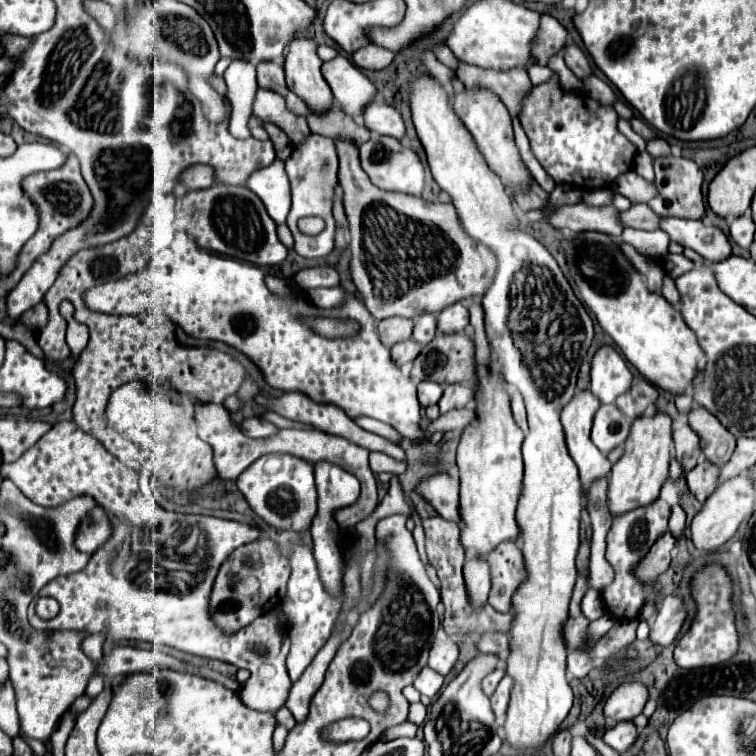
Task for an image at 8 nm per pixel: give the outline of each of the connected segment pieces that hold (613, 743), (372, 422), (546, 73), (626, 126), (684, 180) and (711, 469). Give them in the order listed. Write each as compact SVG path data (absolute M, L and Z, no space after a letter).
M631 720L617 722L613 728L607 728L603 734L603 740L607 746L615 748L619 754L623 754L637 738L637 728Z
M363 416L363 418L357 418L355 422L359 427L368 432L375 433L396 443L400 442L399 433L388 424L377 421L373 418L365 418L365 416Z
M535 64L535 66L529 68L529 78L531 78L533 86L539 86L539 84L543 84L543 82L549 82L551 76L553 76L553 70L551 70L551 68L543 68L543 66L539 66L539 64Z
M619 118L619 124L617 124L617 126L619 126L619 132L621 132L621 134L625 134L625 136L627 136L627 138L629 138L629 140L631 140L635 146L637 146L637 150L639 150L639 152L643 152L643 150L645 150L647 142L645 142L645 140L643 140L643 138L641 138L641 136L639 136L639 134L637 134L633 128L631 128L629 120Z
M655 158L655 184L659 186L659 196L651 200L651 208L661 216L677 216L677 218L693 218L701 220L705 216L705 202L703 202L703 172L701 168L689 158Z
M699 460L699 464L687 474L687 484L691 494L699 500L705 502L707 496L717 488L719 484L719 468L715 468L709 460Z

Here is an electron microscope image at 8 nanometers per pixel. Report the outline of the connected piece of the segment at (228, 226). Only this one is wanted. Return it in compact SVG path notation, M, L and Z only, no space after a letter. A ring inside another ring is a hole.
M213 184L205 190L191 190L175 200L175 224L201 242L205 250L255 264L275 266L287 258L287 248L277 238L277 224L267 214L263 202L245 186ZM205 234L205 244L203 244Z

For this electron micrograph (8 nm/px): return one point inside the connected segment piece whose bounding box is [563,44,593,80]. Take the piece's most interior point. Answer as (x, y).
(576, 60)

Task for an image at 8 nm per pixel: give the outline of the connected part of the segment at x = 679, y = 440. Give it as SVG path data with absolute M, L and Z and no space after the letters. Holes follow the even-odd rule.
M683 426L683 428L673 432L673 440L675 440L675 450L677 450L677 460L681 462L683 470L689 472L697 464L697 460L701 456L699 436L689 426ZM683 454L691 454L691 458L683 460Z

